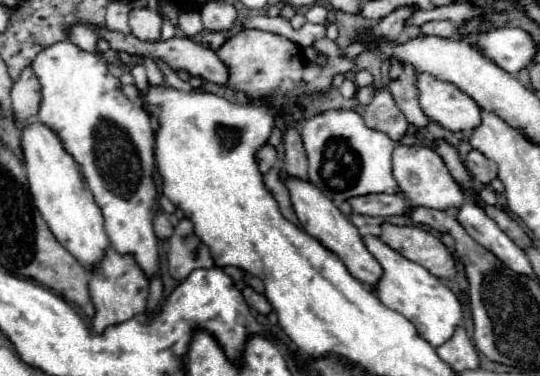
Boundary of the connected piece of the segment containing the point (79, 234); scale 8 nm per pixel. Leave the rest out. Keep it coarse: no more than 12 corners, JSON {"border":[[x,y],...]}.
{"border":[[21,136],[37,210],[85,268],[109,248],[101,210],[61,138]]}

